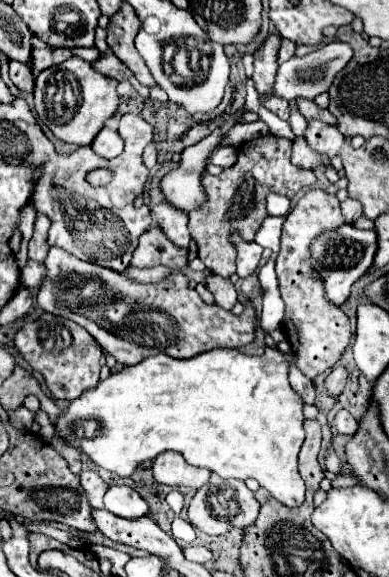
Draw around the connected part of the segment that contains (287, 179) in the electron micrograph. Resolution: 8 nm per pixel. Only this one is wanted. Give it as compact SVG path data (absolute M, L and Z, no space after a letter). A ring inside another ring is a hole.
M265 136L243 144L235 166L223 170L219 176L203 178L207 202L189 214L189 232L199 246L199 258L213 274L229 278L235 272L237 258L235 248L227 240L229 232L237 230L243 238L253 240L263 220L269 216L265 208L265 198L269 192L287 194L293 198L301 188L309 188L315 182L317 178L313 172L305 172L291 164L291 140Z

